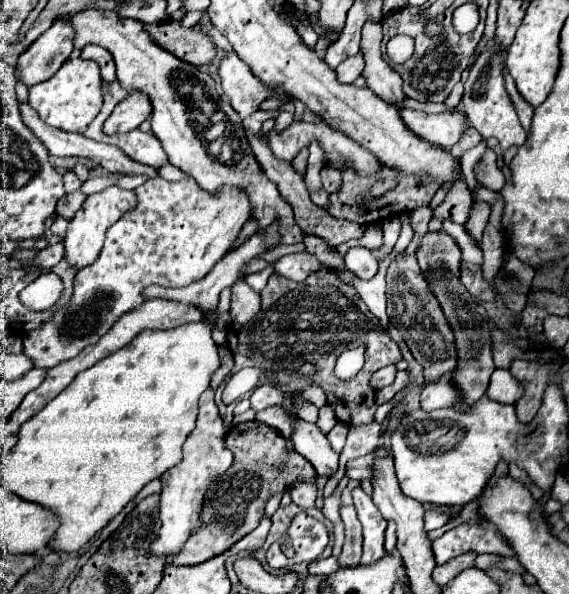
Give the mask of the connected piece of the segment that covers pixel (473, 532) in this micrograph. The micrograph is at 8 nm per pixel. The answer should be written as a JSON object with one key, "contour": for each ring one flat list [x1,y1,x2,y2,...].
{"contour":[[460,523,450,527,444,535,434,539,432,543,434,559,438,565,466,553,498,553,502,557,516,557,514,549,502,539,502,535,492,525,478,523]]}

